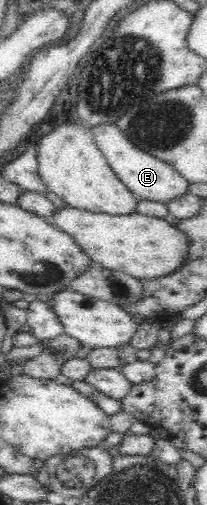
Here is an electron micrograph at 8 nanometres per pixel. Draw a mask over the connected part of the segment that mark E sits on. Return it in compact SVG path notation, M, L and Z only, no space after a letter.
M113 123L113 125L96 125L89 129L94 137L99 151L106 157L115 175L125 184L125 187L135 195L137 201L149 199L165 203L170 199L181 197L188 191L187 181L172 165L159 159L142 149L135 147L125 134Z

